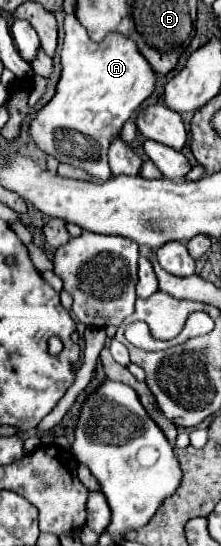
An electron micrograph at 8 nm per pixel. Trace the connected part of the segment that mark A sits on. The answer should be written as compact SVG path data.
M66 16L64 32L66 36L64 36L64 48L62 48L62 76L56 86L54 98L30 122L30 136L40 146L42 152L58 158L60 162L86 170L92 178L108 180L112 176L108 168L108 156L106 156L108 146L112 138L120 134L122 124L154 92L158 74L152 70L148 60L140 54L136 42L132 42L122 34L108 34L102 42L94 42L76 16Z

